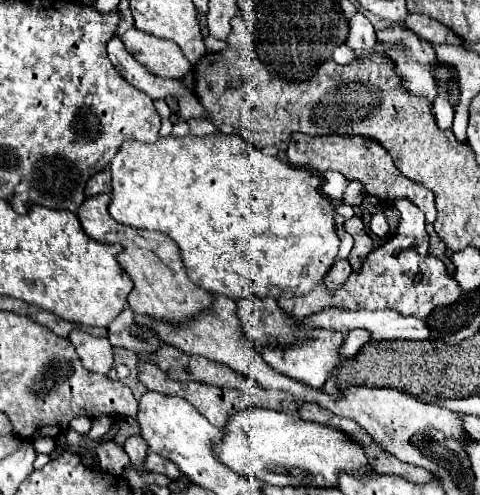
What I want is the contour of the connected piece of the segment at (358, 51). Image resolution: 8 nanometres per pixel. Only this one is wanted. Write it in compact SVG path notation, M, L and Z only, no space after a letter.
M356 14L350 20L350 34L346 38L346 46L352 48L356 58L372 56L376 44L376 32L364 14Z

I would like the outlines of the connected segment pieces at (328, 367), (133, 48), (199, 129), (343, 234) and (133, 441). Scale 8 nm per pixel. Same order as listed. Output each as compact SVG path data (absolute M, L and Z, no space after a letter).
M316 330L316 340L308 340L304 344L298 344L296 348L288 348L288 350L278 350L278 348L266 348L262 352L264 362L274 368L278 374L284 374L288 378L294 378L302 384L308 384L310 388L322 388L326 378L334 372L334 368L340 364L338 358L338 346L342 344L342 336L328 332L328 330Z
M130 28L122 36L122 42L126 50L154 76L180 80L192 68L192 64L184 60L180 48L176 48L176 44L148 36L138 28Z
M202 118L188 120L188 126L190 126L190 134L194 134L194 136L210 136L210 134L218 134L218 128L216 128L214 124L210 124L208 120L202 120Z
M343 226L342 228L337 228L337 234L340 238L340 248L337 257L344 260L344 258L348 258L348 254L350 254L352 250L354 241L352 236L346 232Z
M132 436L132 438L128 438L126 444L124 444L124 450L126 450L128 456L130 456L130 468L132 468L132 470L136 470L138 474L148 472L148 470L142 466L142 462L144 462L144 458L146 458L146 450L148 450L148 446L146 446L144 440L142 440L142 436Z

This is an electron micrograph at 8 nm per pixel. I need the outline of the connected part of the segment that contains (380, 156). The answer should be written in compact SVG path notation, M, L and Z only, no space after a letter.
M292 134L286 154L288 154L288 162L294 168L310 168L318 174L322 174L326 170L342 172L348 180L358 180L362 184L364 194L376 196L382 204L390 204L392 200L406 198L424 212L426 222L432 224L436 220L434 194L428 188L424 188L422 184L416 184L416 182L408 180L406 176L402 176L398 172L398 168L392 164L392 158L388 156L388 152L384 152L384 148L380 148L380 144L376 144L376 140L364 140L364 138L356 138L356 136Z

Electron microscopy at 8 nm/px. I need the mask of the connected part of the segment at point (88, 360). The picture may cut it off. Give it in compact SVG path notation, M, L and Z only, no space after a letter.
M74 328L70 332L70 342L74 344L84 368L98 374L108 374L112 368L112 344L106 338L96 338L80 328Z

